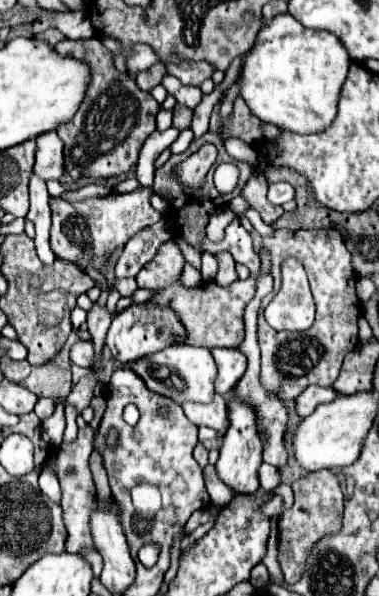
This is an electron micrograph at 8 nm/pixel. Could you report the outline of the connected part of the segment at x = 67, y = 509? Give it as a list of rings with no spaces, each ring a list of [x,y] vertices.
[[[90,425],[84,429],[78,429],[78,435],[72,443],[62,443],[58,449],[52,448],[46,463],[40,467],[44,471],[48,465],[54,467],[60,487],[62,487],[62,509],[64,509],[64,525],[68,529],[68,539],[66,539],[66,551],[78,553],[82,547],[90,547],[96,551],[92,535],[90,535],[90,515],[96,511],[96,487],[90,471],[90,453],[92,453],[92,439],[94,431]]]

